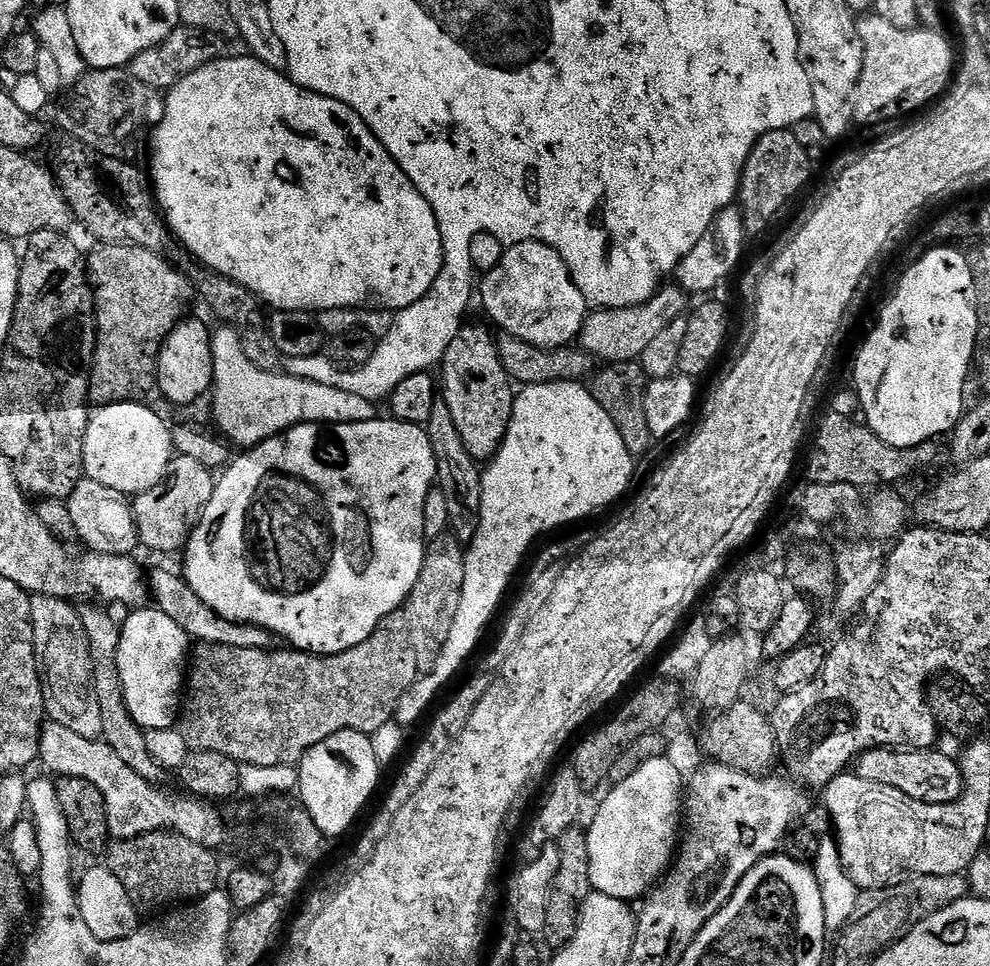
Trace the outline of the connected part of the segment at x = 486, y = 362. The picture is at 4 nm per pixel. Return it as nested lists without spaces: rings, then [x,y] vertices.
[[[461,327],[454,342],[450,342],[438,380],[442,385],[442,402],[450,410],[450,418],[454,418],[454,426],[458,426],[462,446],[470,450],[477,462],[488,462],[502,446],[508,432],[514,384],[503,368],[495,342],[488,336],[480,336],[478,329],[468,327]]]

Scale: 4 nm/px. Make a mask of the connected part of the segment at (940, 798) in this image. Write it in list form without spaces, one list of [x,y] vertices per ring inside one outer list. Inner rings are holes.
[[[871,748],[869,752],[856,757],[854,772],[866,778],[866,782],[882,782],[882,786],[894,786],[894,790],[902,790],[902,794],[906,794],[906,798],[914,798],[914,802],[949,804],[964,793],[964,779],[959,763],[932,748]]]

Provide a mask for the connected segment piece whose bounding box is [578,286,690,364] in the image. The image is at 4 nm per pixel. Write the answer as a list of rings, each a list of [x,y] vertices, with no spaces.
[[[676,286],[661,287],[651,299],[638,307],[597,309],[591,311],[580,330],[579,347],[604,364],[637,361],[643,357],[650,342],[671,327],[681,315],[687,313],[689,295]]]

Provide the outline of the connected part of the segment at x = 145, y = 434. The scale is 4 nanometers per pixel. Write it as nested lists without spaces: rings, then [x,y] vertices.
[[[144,402],[102,404],[89,415],[84,439],[84,474],[110,490],[135,498],[158,486],[174,455],[172,428]]]

